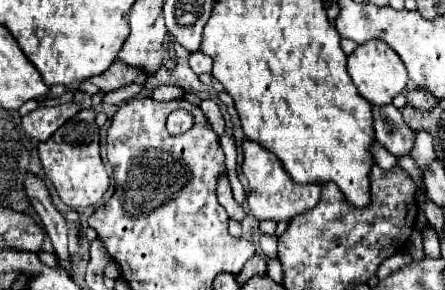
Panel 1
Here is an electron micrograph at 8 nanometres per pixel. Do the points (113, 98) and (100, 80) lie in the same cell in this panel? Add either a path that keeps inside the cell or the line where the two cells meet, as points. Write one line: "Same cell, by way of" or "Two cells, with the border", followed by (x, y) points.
Two cells, with the border (105, 94), (107, 94), (108, 92), (112, 92), (114, 90), (118, 90), (134, 82), (144, 84)

